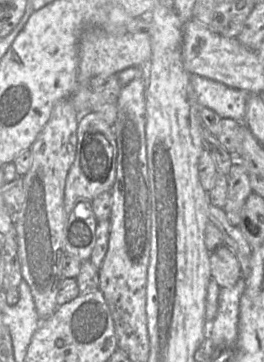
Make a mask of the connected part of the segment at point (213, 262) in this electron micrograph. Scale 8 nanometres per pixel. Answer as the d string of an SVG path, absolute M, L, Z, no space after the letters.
M225 244L210 253L210 273L220 288L228 288L237 283L241 277L238 259Z

